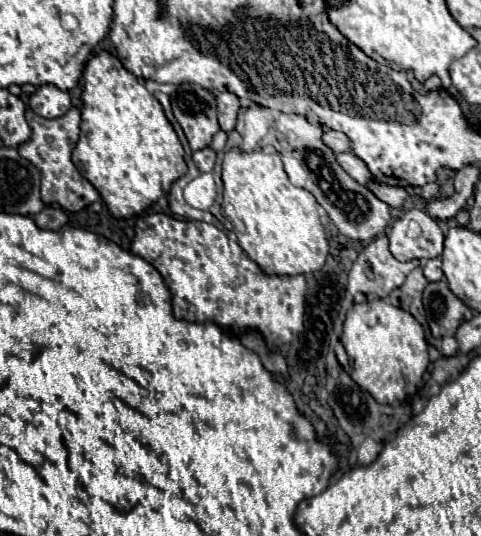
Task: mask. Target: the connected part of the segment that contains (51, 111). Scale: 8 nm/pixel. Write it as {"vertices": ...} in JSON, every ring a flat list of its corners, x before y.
{"vertices":[[45,84,45,86,39,86,37,92,29,98,29,106,33,108,35,114,43,118,59,118,71,108,71,98,67,92,51,84]]}

